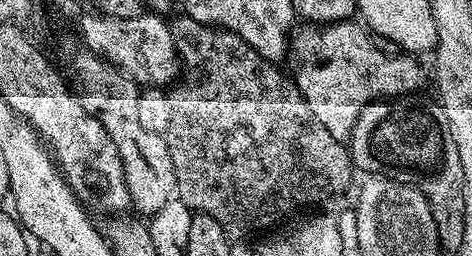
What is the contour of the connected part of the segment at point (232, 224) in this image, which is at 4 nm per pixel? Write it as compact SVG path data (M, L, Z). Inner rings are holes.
M186 16L170 19L171 39L175 45L175 52L181 63L181 73L177 81L167 90L169 100L169 128L166 132L167 147L169 148L169 160L173 160L173 172L175 173L175 188L178 201L185 203L196 214L208 214L221 224L227 237L232 240L247 240L258 230L267 230L274 222L282 220L286 214L294 212L298 206L311 206L314 202L323 202L326 198L335 198L343 194L351 186L351 174L353 175L353 163L348 147L344 143L333 140L333 135L322 126L321 120L309 112L309 104L301 96L294 81L290 77L283 78L280 67L269 61L261 52L257 52L241 36L233 32L223 30L220 26L210 26L204 22L198 22Z

